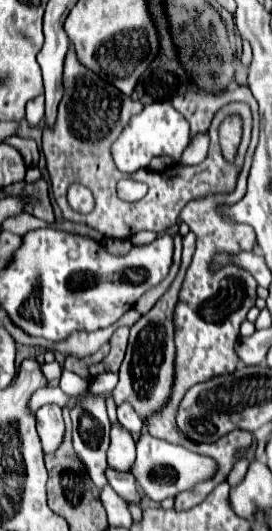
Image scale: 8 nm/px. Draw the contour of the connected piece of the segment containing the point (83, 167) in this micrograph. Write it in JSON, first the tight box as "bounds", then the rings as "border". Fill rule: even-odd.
{"bounds":[43,48,251,238],"border":[[[73,48],[65,56],[65,70],[63,70],[63,100],[59,104],[59,116],[57,116],[57,126],[53,130],[43,130],[43,154],[47,158],[47,170],[51,176],[51,188],[55,194],[55,202],[59,204],[63,216],[73,222],[85,222],[99,230],[107,238],[131,238],[133,234],[141,230],[151,230],[151,232],[165,232],[169,226],[177,222],[179,212],[183,206],[195,198],[203,198],[207,194],[227,194],[229,190],[235,188],[237,180],[237,170],[241,170],[245,150],[249,146],[251,138],[251,110],[245,104],[229,104],[223,110],[217,112],[211,128],[209,128],[209,138],[211,138],[211,148],[209,156],[194,166],[182,164],[171,165],[161,172],[147,172],[139,169],[133,174],[133,178],[143,180],[149,186],[149,192],[145,198],[137,202],[125,202],[119,200],[115,192],[117,180],[121,180],[125,174],[115,170],[115,164],[111,160],[111,144],[115,142],[117,134],[121,134],[121,126],[129,122],[133,114],[139,114],[143,104],[121,94],[117,88],[111,84],[103,82],[99,76],[95,76],[91,70],[85,70],[77,62],[77,56],[73,54]],[[237,112],[243,120],[243,138],[239,146],[239,154],[235,162],[227,162],[221,156],[221,146],[217,140],[217,130],[221,122],[231,114]],[[69,184],[83,184],[87,186],[93,196],[95,196],[95,208],[87,216],[79,216],[77,212],[71,210],[67,204],[67,188]]]}

